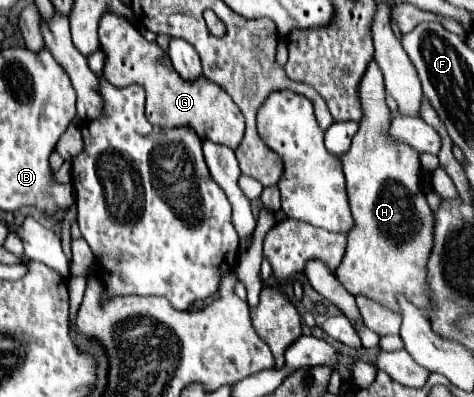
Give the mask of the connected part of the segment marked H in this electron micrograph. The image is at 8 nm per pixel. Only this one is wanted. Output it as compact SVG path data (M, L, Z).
M371 59L367 65L367 71L359 83L357 91L363 117L359 121L359 131L353 137L351 149L341 157L343 161L343 173L347 179L347 195L349 205L353 213L353 229L347 235L347 251L345 257L337 269L339 283L353 295L365 295L367 299L401 313L401 307L397 303L397 295L403 295L413 305L417 305L421 311L429 313L433 309L431 303L431 289L427 283L427 261L433 251L433 227L435 227L435 215L431 207L427 205L425 193L419 187L419 153L409 145L389 139L389 123L393 119L387 103L385 103L385 87L383 87L383 73L379 73L377 61Z

